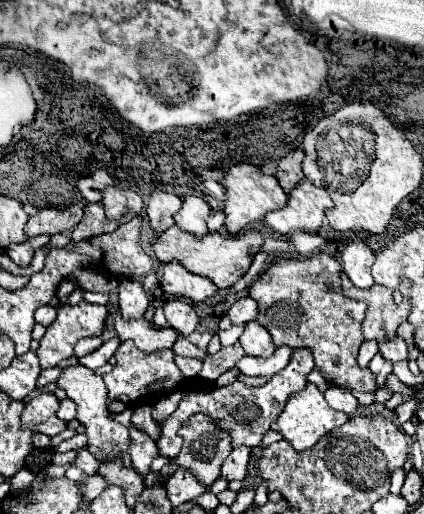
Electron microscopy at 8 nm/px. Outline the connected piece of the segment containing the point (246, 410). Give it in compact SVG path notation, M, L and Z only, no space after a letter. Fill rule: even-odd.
M297 348L295 354L291 356L291 362L287 364L287 368L283 368L279 374L271 376L269 382L265 382L263 386L247 386L247 384L235 380L229 386L223 386L223 388L217 386L209 392L183 392L179 408L167 420L157 422L161 428L161 436L157 440L161 456L175 458L179 454L183 440L177 434L177 430L181 428L181 424L185 424L189 420L191 414L197 414L197 412L211 416L219 428L225 428L233 440L233 448L239 448L239 446L257 448L261 444L263 436L271 430L273 420L277 420L277 416L281 414L287 398L291 394L299 392L307 384L307 376L313 368L315 368L315 364L313 364L313 354L309 352L309 348Z

